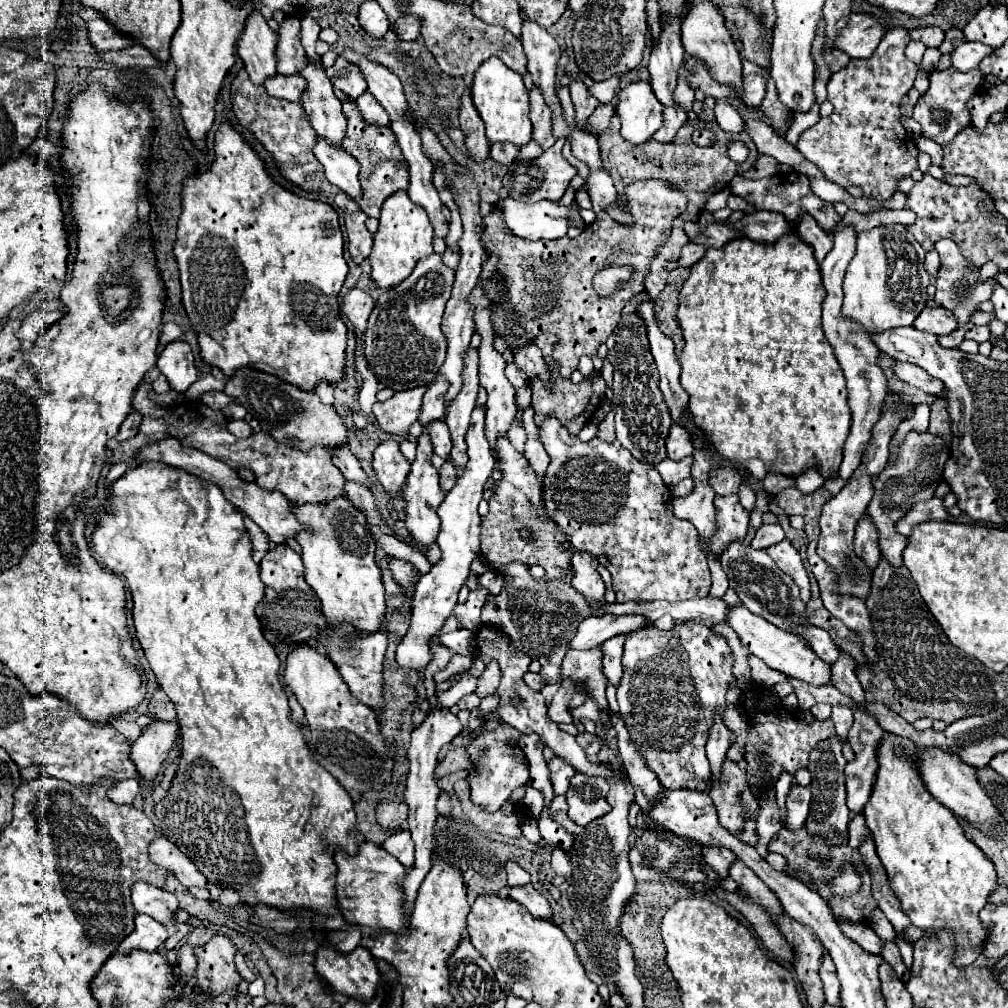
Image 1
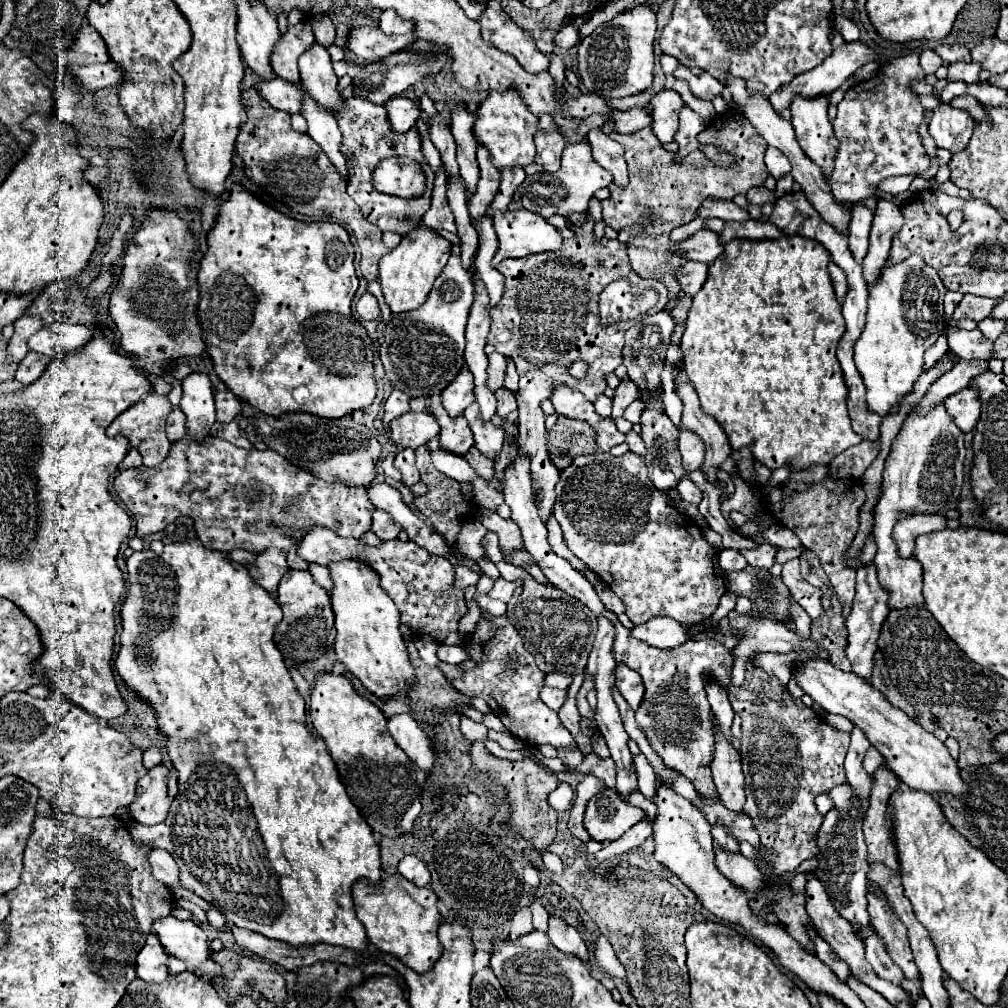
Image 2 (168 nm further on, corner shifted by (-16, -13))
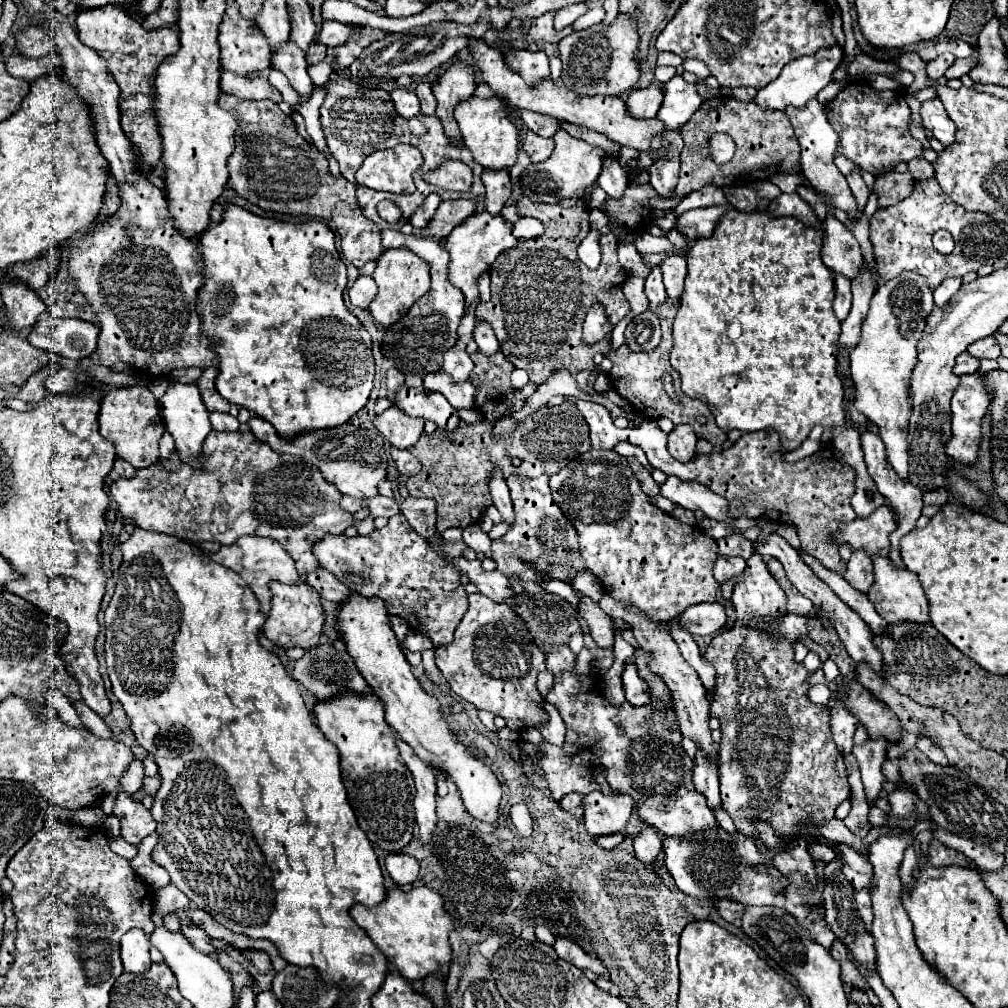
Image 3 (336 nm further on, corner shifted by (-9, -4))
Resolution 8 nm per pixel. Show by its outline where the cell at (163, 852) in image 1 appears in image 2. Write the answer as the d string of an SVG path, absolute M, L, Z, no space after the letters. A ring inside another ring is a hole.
M152 849L150 855L148 855L148 861L150 861L150 865L152 865L152 875L154 875L158 881L162 881L162 883L164 883L166 887L170 887L170 889L174 889L174 887L184 889L184 887L180 885L178 865L176 865L176 861L172 859L172 855L170 855L168 851L164 851L164 849Z

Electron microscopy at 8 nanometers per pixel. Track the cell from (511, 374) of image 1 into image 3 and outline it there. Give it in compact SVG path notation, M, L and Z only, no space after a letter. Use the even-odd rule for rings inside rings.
M481 322L479 326L475 326L473 338L475 338L475 342L483 354L495 354L495 350L499 348L497 338L495 338L495 334L487 322Z

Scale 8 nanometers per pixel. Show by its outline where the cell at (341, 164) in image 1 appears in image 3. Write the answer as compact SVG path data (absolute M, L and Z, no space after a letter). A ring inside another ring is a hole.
M285 42L283 46L279 46L273 56L271 56L271 64L275 70L283 72L289 78L289 84L299 92L301 96L301 104L305 100L309 100L311 92L313 92L313 82L307 74L307 62L305 62L305 52L295 46L293 42Z

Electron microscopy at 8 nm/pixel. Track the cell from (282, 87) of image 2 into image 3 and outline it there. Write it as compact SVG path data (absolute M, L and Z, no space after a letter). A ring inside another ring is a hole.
M233 72L221 74L221 92L233 94L243 100L273 100L281 102L281 92L269 86L265 76L237 76Z

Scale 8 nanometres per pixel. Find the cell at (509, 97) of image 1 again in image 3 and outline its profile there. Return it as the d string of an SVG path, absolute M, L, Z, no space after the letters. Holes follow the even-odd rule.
M497 96L483 100L483 98L469 98L455 108L455 120L461 130L463 144L471 150L473 160L487 168L487 170L507 170L517 160L517 146L519 146L519 130L509 120L505 112L505 102Z

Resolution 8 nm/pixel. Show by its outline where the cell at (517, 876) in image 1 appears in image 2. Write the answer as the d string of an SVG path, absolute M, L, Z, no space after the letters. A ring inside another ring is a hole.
M534 899L534 901L530 903L530 911L532 911L532 915L534 915L534 929L546 931L546 929L548 929L548 911L546 911L546 907L542 905L542 901L540 901L540 899Z

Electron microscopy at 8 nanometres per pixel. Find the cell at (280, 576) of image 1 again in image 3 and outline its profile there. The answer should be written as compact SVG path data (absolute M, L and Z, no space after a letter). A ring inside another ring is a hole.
M271 582L271 610L267 614L265 626L263 626L263 634L279 648L287 650L293 646L299 648L313 648L319 644L321 632L323 632L323 620L325 620L325 608L321 606L321 598L319 594L303 584L297 586L285 586L281 582Z

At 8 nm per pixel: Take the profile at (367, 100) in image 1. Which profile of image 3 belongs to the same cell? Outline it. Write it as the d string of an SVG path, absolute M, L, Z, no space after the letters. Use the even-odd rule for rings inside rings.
M395 88L391 90L391 98L395 102L397 112L403 118L413 118L419 114L419 100L415 98L415 92L409 92L405 88Z

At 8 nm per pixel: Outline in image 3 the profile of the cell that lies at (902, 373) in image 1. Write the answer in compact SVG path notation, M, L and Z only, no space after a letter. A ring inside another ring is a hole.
M979 372L961 376L961 384L951 398L951 438L945 446L945 454L949 454L949 458L965 466L973 466L977 462L977 456L979 456L977 452L981 444L981 420L991 400L993 400L993 390L985 386L985 378Z

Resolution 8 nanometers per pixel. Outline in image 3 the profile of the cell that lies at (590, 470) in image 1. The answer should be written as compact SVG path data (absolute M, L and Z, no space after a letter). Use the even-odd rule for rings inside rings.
M589 450L569 462L559 474L549 480L553 500L565 510L565 516L579 532L581 558L587 568L599 578L605 592L617 600L635 604L653 620L671 620L693 604L715 602L719 582L713 578L713 566L717 560L715 540L697 526L687 526L653 506L643 494L637 478L629 470L627 458L617 452Z

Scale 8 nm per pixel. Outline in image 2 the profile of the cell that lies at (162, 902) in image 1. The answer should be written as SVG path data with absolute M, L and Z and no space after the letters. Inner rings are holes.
M174 915L156 919L152 931L158 935L164 949L182 959L192 973L202 973L210 979L222 977L220 965L216 965L210 957L210 945L206 933L192 921L176 919Z

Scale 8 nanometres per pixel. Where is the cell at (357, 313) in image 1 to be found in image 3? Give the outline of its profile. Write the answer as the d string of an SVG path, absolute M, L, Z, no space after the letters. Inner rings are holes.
M359 276L355 284L349 288L349 300L357 308L367 308L377 294L375 280L371 276Z

